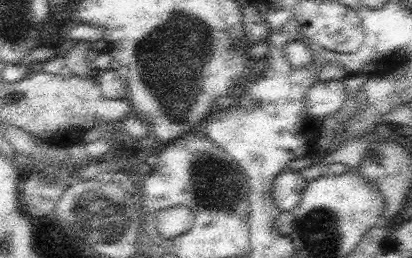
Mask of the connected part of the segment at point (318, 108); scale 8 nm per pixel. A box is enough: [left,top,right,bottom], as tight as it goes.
[307,80,347,118]

